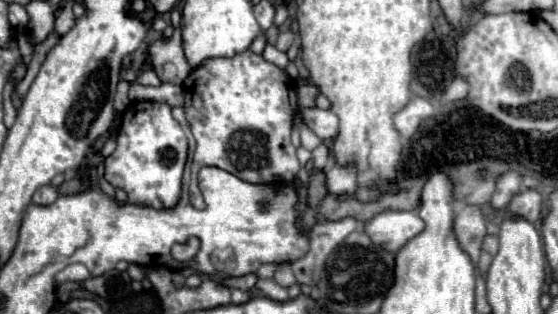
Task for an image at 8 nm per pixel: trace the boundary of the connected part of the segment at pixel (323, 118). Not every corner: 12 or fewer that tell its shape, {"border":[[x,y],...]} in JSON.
{"border":[[300,109],[324,141],[338,135],[338,117],[324,109]]}

